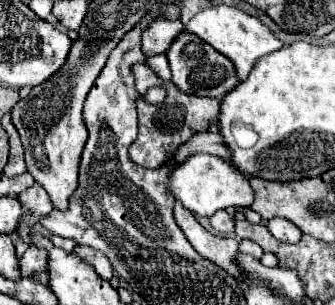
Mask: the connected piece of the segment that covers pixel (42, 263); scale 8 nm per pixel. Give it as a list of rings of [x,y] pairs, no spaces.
[[[31,243],[29,249],[25,251],[19,267],[21,267],[21,275],[23,275],[23,277],[31,277],[33,273],[43,273],[43,271],[47,271],[47,267],[49,267],[47,251]]]

